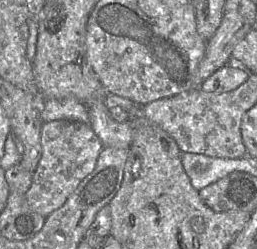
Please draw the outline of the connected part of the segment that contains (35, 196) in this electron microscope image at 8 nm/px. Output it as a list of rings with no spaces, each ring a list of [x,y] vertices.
[[[69,120],[43,122],[41,146],[41,158],[24,195],[32,211],[47,217],[60,208],[80,182],[94,170],[104,146],[90,124]]]

